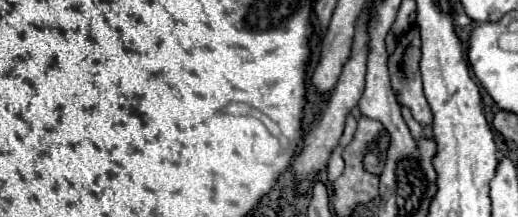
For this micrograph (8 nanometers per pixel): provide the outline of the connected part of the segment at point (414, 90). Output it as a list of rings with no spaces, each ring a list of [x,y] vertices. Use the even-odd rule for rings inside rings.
[[[409,29],[403,35],[403,43],[397,43],[395,51],[389,55],[387,67],[391,75],[391,85],[397,95],[401,107],[409,107],[415,121],[421,127],[431,125],[433,117],[429,105],[423,95],[421,75],[419,75],[419,57],[421,57],[421,41],[419,31]]]

